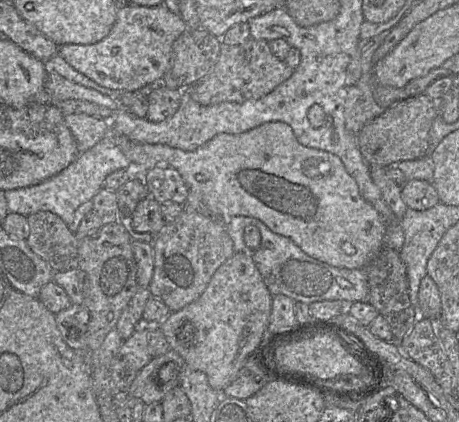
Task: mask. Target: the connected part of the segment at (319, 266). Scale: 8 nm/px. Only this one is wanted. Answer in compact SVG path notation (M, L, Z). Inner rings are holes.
M235 216L225 222L228 235L230 236L230 238L233 237L231 238L233 241L233 249L235 249L235 246L237 246L237 249L241 247L246 247L244 242L244 229L250 224L255 225L259 229L261 234L261 243L259 248L250 252L253 261L272 296L275 296L277 294L283 294L285 296L290 297L295 302L303 302L306 304L325 300L339 300L345 302L346 305L351 304L353 302L368 302L368 282L367 276L365 275L363 269L337 268L327 263L321 262L317 259L314 259L307 255L305 252L303 252L290 238L274 233L262 221L257 218ZM338 278L347 281L349 283L349 286L341 286L338 282Z

